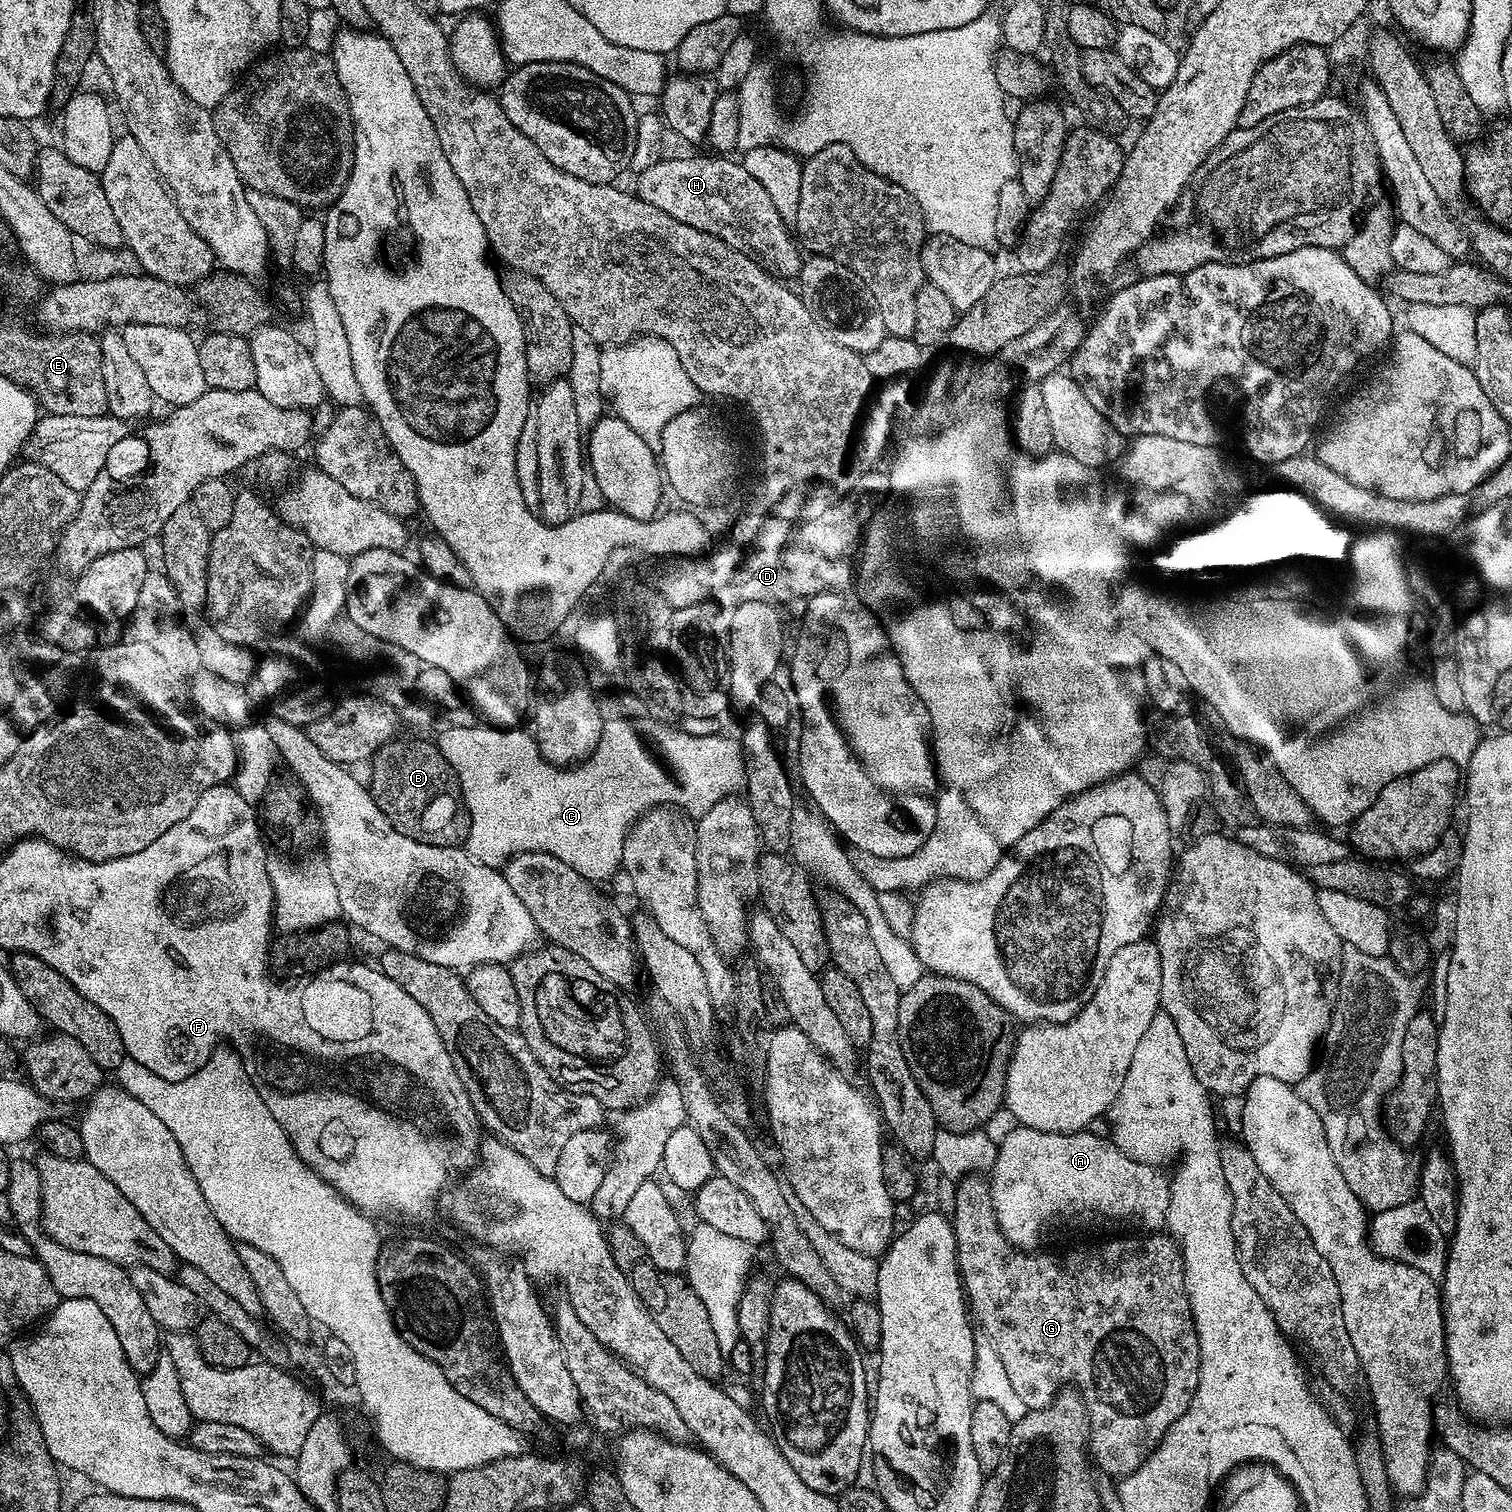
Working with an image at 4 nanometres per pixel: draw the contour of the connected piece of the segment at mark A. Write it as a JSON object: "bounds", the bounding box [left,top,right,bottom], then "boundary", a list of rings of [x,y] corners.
{"bounds":[990,1126,1172,1250],"boundary":[[[1018,1126],[1006,1134],[1006,1138],[999,1141],[998,1155],[994,1166],[990,1170],[990,1183],[992,1186],[992,1201],[994,1202],[994,1214],[1000,1227],[1000,1233],[1006,1237],[1015,1248],[1025,1250],[1036,1250],[1041,1247],[1040,1244],[1047,1238],[1051,1232],[1056,1232],[1059,1228],[1068,1228],[1073,1224],[1074,1227],[1080,1228],[1083,1224],[1088,1224],[1091,1220],[1105,1220],[1108,1224],[1121,1224],[1124,1230],[1135,1230],[1140,1234],[1156,1234],[1161,1231],[1168,1223],[1168,1207],[1170,1206],[1170,1194],[1172,1186],[1167,1175],[1160,1173],[1161,1169],[1154,1164],[1143,1164],[1134,1158],[1130,1158],[1120,1148],[1112,1143],[1111,1139],[1103,1140],[1096,1138],[1094,1135],[1083,1132],[1047,1132],[1046,1130],[1034,1130]]]}

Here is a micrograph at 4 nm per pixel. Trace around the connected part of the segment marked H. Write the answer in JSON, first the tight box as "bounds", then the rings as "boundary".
{"bounds":[635,154,803,280],"boundary":[[[722,154],[708,156],[688,156],[686,158],[661,158],[654,165],[637,173],[635,193],[652,206],[665,210],[672,218],[678,218],[688,226],[702,230],[712,237],[718,237],[734,250],[752,257],[768,272],[782,280],[799,277],[803,264],[801,249],[795,242],[786,223],[780,218],[767,191],[760,181],[754,179],[737,159]]]}

